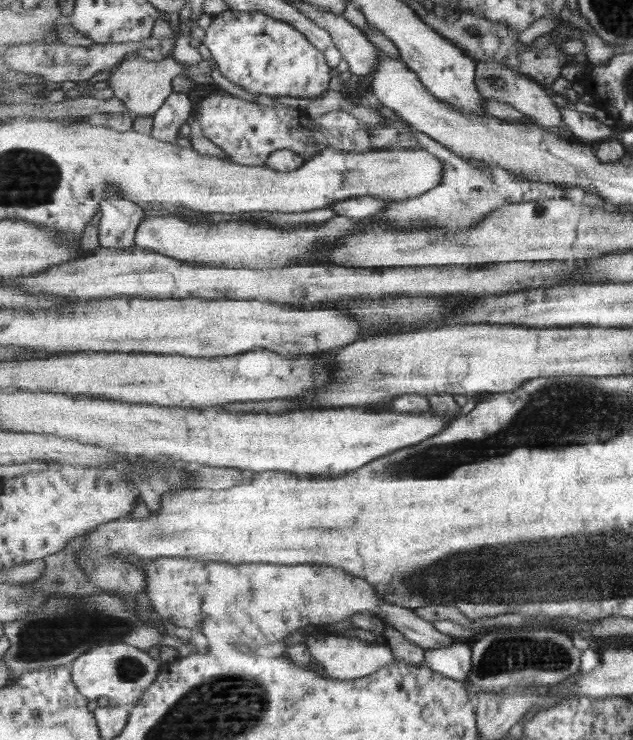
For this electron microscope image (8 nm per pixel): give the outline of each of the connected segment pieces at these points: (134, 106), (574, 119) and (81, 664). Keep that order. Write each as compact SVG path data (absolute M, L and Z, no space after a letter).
M131 55L123 64L119 64L116 69L111 71L112 75L107 81L115 96L125 104L131 113L153 118L169 96L174 93L171 88L173 78L188 77L185 65L189 64L179 63L174 59L174 55L169 55L160 61L148 61L139 55Z
M571 105L567 109L561 110L566 126L583 143L593 145L613 138L613 130L607 124L593 119L589 114L575 111Z
M114 643L114 644L103 644L103 646L95 646L91 648L89 652L85 652L76 658L72 663L72 676L74 683L78 686L78 690L86 696L93 706L95 702L99 700L108 700L109 705L113 707L132 707L132 704L142 700L143 696L146 694L146 691L152 686L155 682L155 679L158 678L161 668L161 662L159 659L153 659L147 651L140 650L135 646L131 646L126 643Z

